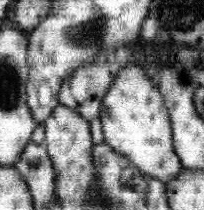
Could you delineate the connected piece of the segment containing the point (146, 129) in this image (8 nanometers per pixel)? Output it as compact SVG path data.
M128 63L118 73L102 100L99 118L104 143L126 156L144 174L166 183L184 169L174 152L172 122L163 95L142 67Z

